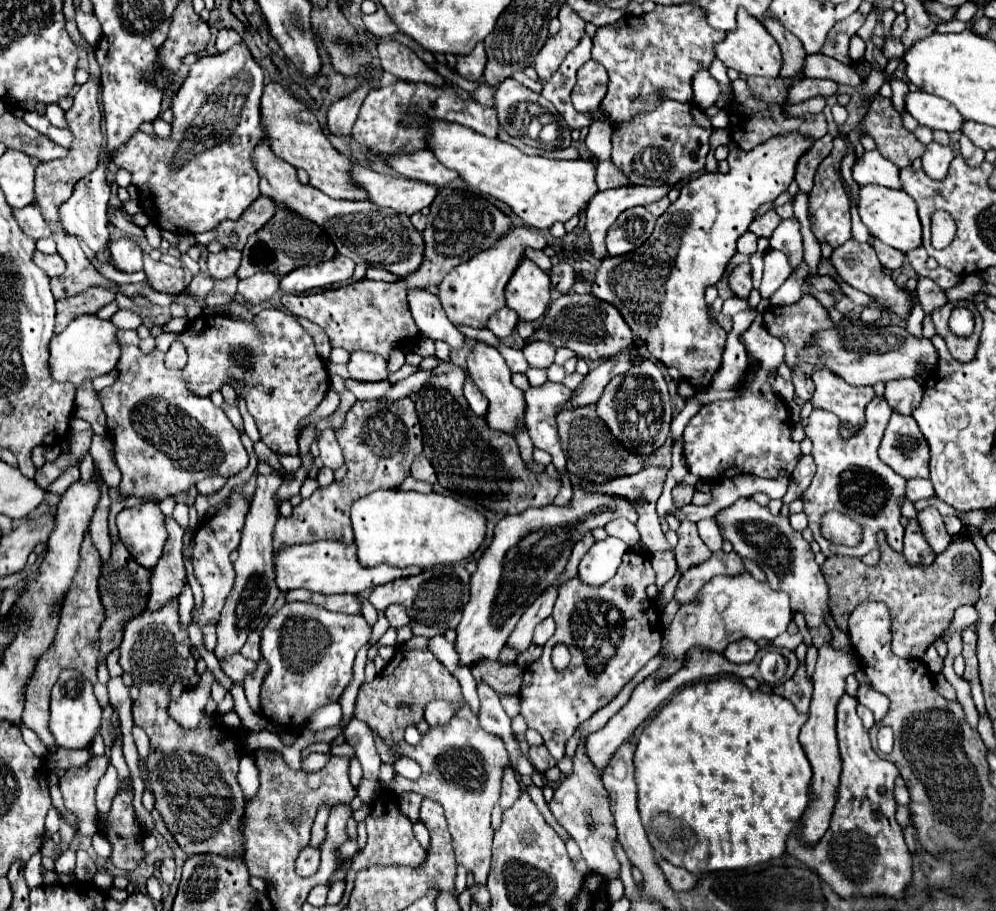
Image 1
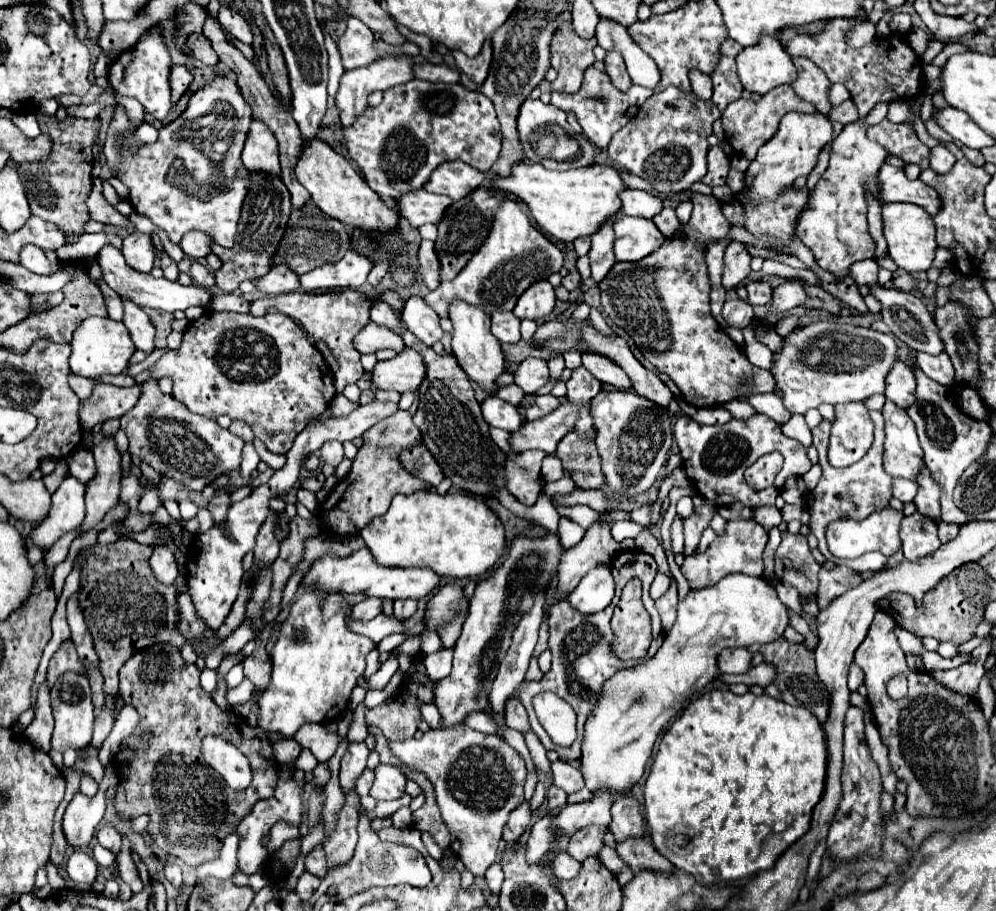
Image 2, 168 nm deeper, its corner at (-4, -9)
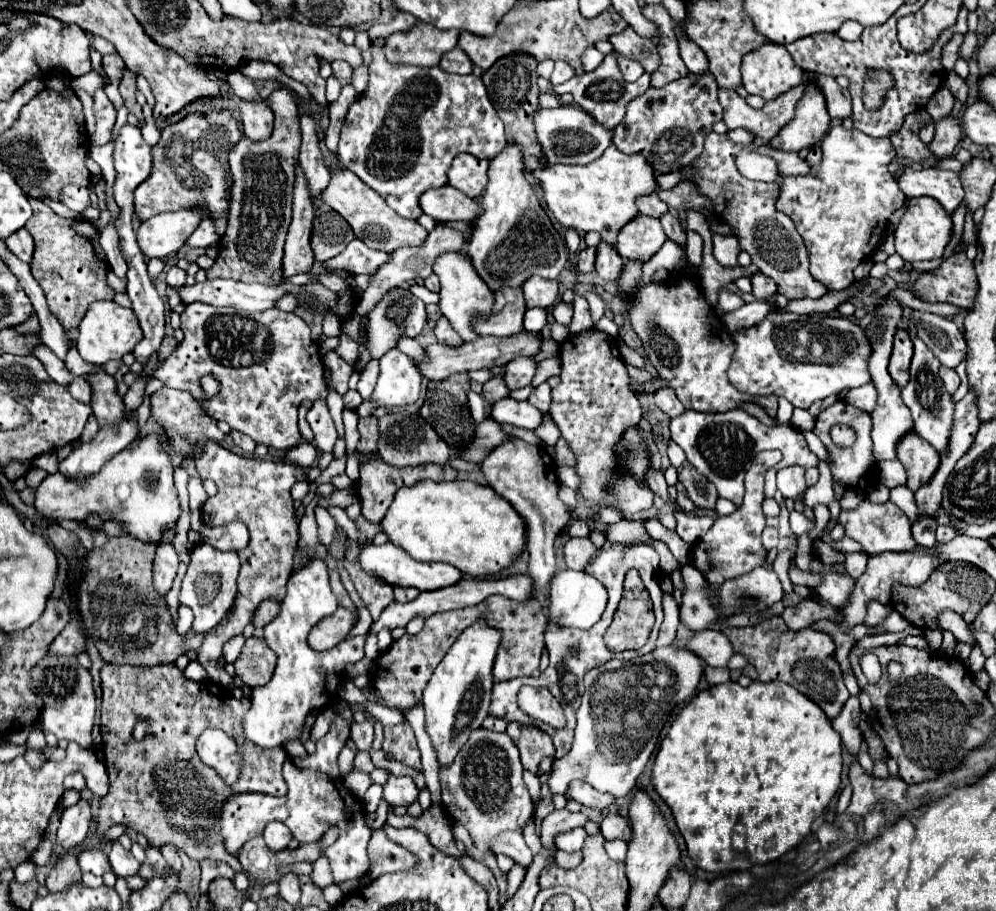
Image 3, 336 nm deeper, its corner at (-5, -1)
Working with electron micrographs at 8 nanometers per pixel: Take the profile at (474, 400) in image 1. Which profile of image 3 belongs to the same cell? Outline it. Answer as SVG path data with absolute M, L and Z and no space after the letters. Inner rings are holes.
M505 397L491 407L491 419L523 429L535 429L541 423L541 415L543 413L527 401L517 401L513 397Z

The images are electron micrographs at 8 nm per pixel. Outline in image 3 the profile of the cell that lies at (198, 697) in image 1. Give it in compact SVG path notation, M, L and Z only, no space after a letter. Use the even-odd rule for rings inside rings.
M237 635L233 639L229 639L225 645L223 645L223 655L227 659L227 663L235 663L235 659L241 655L245 647L245 637L243 635Z

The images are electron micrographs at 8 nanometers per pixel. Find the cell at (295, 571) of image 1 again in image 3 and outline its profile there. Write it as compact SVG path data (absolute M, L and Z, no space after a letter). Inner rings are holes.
M385 543L385 545L365 545L359 553L359 565L361 569L365 569L365 573L375 575L377 579L383 579L385 583L397 587L417 587L419 591L433 591L433 589L441 589L447 585L455 585L463 573L447 563L421 563L415 561L413 557L409 557L407 553L403 553L401 549L397 549L393 543Z

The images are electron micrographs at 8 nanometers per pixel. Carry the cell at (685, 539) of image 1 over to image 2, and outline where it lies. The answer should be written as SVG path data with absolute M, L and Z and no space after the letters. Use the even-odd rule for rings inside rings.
M694 495L692 501L694 501L694 513L684 519L684 537L686 537L684 555L692 555L696 551L700 535L710 525L712 513L716 511L716 505L712 505L712 501L704 501L704 497L700 495Z

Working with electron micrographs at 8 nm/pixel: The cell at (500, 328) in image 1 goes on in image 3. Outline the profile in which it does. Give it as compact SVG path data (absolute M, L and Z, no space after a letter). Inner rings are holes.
M503 287L495 293L491 317L487 321L477 323L475 331L479 335L495 335L495 337L515 335L523 329L523 313L525 313L523 291Z

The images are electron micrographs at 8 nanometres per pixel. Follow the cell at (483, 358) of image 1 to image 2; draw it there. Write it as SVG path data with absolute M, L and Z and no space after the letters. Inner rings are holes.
M454 299L448 307L448 317L452 321L452 353L458 359L460 367L468 373L468 377L486 389L490 395L496 393L496 377L504 373L504 355L500 349L500 341L490 333L490 315L482 309Z

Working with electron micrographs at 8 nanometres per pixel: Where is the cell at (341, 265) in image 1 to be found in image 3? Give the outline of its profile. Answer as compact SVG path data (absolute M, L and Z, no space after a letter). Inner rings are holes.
M353 239L343 253L325 261L323 267L327 273L339 271L349 275L359 275L359 273L375 273L387 259L389 259L387 253L369 249L361 239Z

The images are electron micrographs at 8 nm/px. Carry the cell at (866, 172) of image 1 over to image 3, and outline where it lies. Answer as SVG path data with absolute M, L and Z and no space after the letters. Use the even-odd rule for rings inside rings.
M905 167L897 179L899 189L907 199L911 197L933 197L937 199L947 213L953 213L963 201L963 189L957 173L937 171L937 169L913 169Z

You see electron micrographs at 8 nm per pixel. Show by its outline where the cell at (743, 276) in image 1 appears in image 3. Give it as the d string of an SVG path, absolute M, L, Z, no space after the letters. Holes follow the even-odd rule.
M755 273L751 277L751 283L753 283L753 295L755 299L769 299L777 293L777 285L773 279L765 277L763 273Z

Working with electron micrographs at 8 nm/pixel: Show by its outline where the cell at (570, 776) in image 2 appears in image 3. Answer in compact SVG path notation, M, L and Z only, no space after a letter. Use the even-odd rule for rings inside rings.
M571 781L567 793L571 795L571 799L575 799L575 801L579 801L591 809L605 809L615 801L613 795L599 793L597 789L593 789L593 785L589 785L585 781Z

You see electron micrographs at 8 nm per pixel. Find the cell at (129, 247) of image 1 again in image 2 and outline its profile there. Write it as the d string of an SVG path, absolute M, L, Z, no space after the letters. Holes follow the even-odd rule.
M130 233L124 239L124 259L128 261L130 267L134 267L136 271L142 273L150 273L156 253L154 253L154 243L152 243L152 235L144 235L144 233Z

